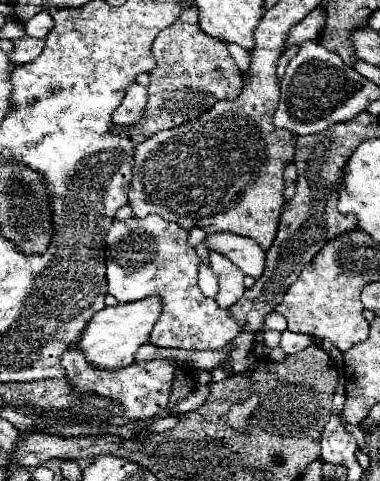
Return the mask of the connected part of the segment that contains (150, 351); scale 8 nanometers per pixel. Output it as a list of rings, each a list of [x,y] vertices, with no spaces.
[[[146,343],[146,345],[142,345],[142,347],[138,349],[134,363],[144,363],[150,362],[152,359],[162,359],[162,357],[158,355],[158,351],[162,351],[162,347],[156,347],[156,345],[152,345],[152,343]]]

